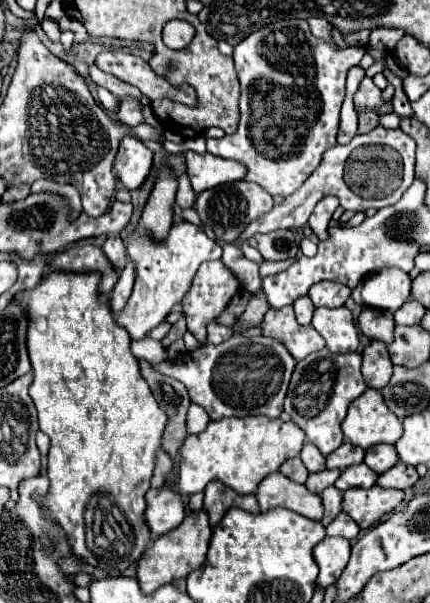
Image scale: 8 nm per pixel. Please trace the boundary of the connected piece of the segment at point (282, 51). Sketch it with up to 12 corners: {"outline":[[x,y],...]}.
{"outline":[[304,19],[234,47],[236,133],[206,151],[288,197],[336,145],[364,55]]}

